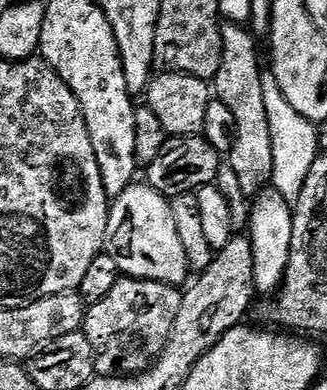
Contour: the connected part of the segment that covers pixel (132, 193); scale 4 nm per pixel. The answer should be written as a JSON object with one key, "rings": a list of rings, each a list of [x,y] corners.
{"rings":[[[148,184],[128,186],[118,198],[112,199],[105,240],[108,246],[107,253],[115,256],[115,264],[119,264],[124,277],[155,280],[178,288],[184,287],[190,281],[191,271],[187,264],[187,252],[183,252],[183,244],[179,244],[179,232],[175,232],[175,219],[171,217],[169,204],[170,199],[155,192]]]}

